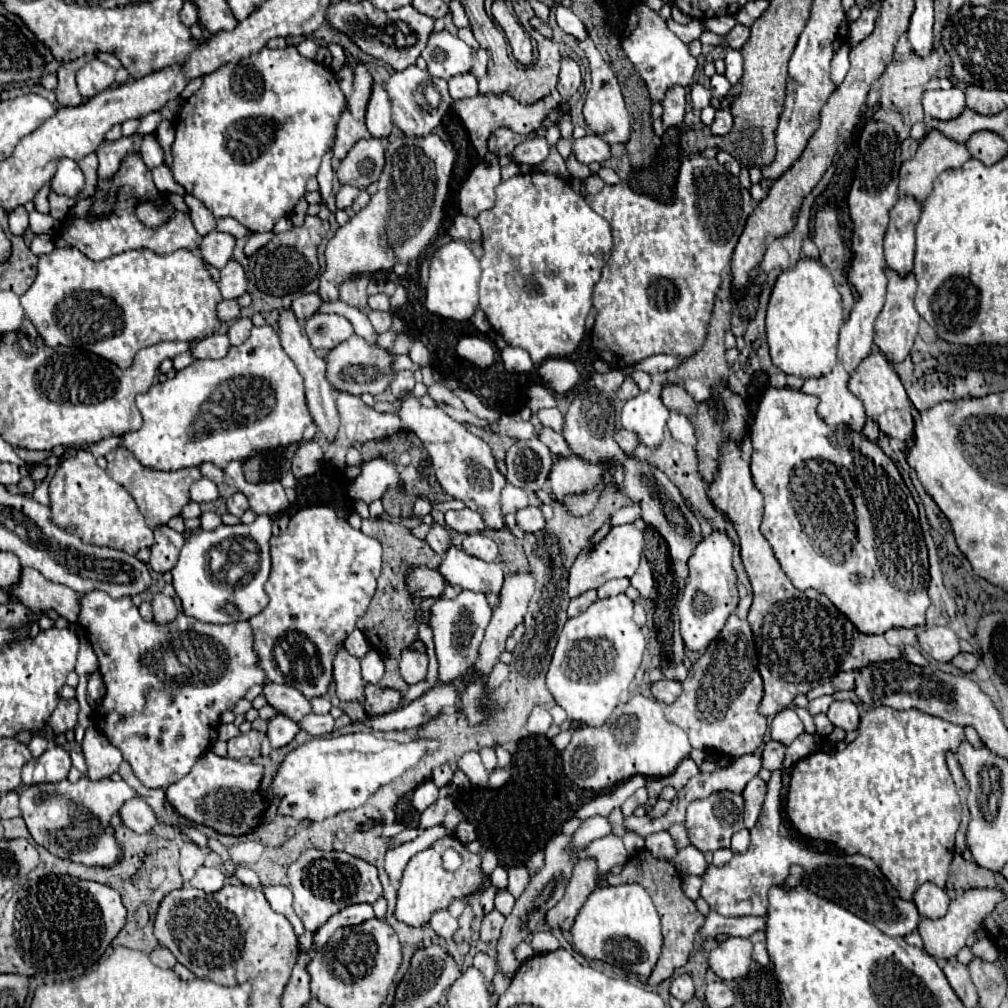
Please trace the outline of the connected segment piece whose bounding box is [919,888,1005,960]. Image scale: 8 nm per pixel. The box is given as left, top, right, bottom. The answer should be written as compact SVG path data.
M973 888L973 890L967 890L963 892L961 896L957 896L947 914L943 918L937 918L937 920L927 920L927 918L921 918L919 922L919 934L925 942L925 950L933 956L933 958L941 958L941 960L947 960L947 958L953 958L961 948L965 948L967 944L967 938L975 932L975 928L979 928L985 920L987 914L991 914L995 910L995 906L999 902L1005 900L1005 892L1001 888Z

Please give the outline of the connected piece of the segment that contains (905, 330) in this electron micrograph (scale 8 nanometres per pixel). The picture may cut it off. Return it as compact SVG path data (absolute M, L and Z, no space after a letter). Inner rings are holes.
M885 268L885 274L889 278L889 284L887 284L885 306L883 306L881 314L875 320L875 344L895 364L895 362L901 362L903 358L907 358L907 354L911 352L913 340L915 340L917 330L919 330L921 316L913 306L913 298L915 298L915 290L917 290L917 280L915 280L913 272L909 272L905 276L899 276L895 270Z

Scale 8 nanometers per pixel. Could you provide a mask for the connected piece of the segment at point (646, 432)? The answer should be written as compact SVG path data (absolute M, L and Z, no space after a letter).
M643 392L625 402L621 412L623 428L637 434L639 442L647 448L657 448L665 434L665 424L669 410L663 406L661 398L651 392Z

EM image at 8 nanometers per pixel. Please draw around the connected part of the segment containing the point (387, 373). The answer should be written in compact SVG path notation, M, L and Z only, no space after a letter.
M351 336L347 342L341 342L337 348L333 348L327 356L327 378L335 390L345 390L349 394L381 394L385 392L391 382L395 380L395 370L391 368L393 354L387 348L371 346L367 340L359 336Z

